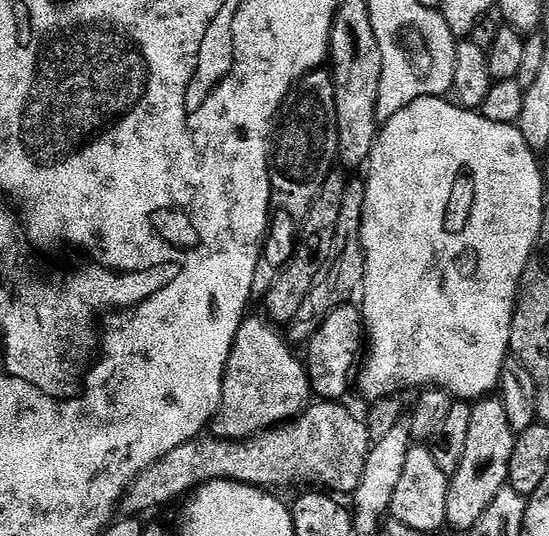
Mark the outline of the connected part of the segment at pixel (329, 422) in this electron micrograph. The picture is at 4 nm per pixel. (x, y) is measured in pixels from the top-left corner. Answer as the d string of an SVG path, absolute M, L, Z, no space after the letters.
M323 400L317 401L315 404L309 405L308 409L304 411L300 417L293 419L290 422L278 426L276 429L271 429L267 432L261 433L259 436L249 440L225 440L215 436L201 436L195 442L187 442L182 444L162 458L162 460L155 462L153 466L146 469L132 482L128 487L127 494L122 499L122 510L128 516L145 516L151 510L160 510L163 506L168 506L171 502L176 502L180 497L183 499L185 496L191 495L193 491L201 486L205 486L207 482L217 482L219 478L227 482L241 482L247 486L259 486L261 488L276 488L272 486L288 486L291 482L317 482L317 487L323 488L325 491L331 492L336 496L344 496L340 494L348 494L348 496L355 495L358 484L362 480L362 476L366 472L366 464L368 463L368 454L372 451L374 445L373 435L368 435L368 426L356 414L351 414L350 411L344 407L340 402L325 402Z

